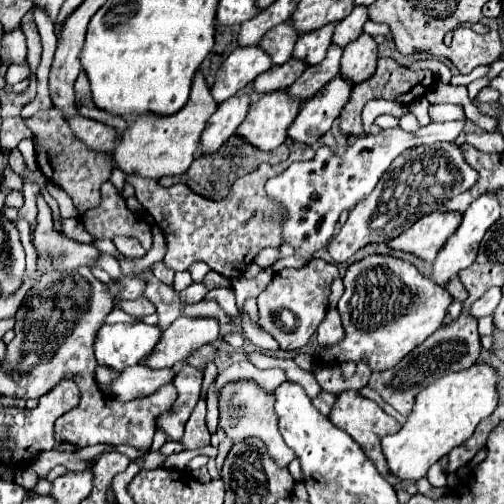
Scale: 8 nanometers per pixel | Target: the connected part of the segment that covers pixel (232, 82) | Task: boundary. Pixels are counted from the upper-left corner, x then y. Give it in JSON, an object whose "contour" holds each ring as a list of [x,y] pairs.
{"contour":[[[260,45],[236,47],[216,73],[216,81],[212,85],[212,95],[216,103],[226,101],[270,67],[272,57]]]}

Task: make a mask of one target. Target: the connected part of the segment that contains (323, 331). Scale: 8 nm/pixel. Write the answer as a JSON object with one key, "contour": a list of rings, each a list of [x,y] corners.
{"contour":[[[330,307],[328,313],[326,313],[326,319],[320,323],[316,333],[318,333],[318,345],[324,347],[324,349],[342,341],[342,337],[346,333],[344,333],[344,327],[342,327],[342,321],[340,321],[340,313]]]}

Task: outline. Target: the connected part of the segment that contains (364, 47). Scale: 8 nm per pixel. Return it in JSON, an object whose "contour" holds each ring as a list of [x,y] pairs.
{"contour":[[[362,33],[356,41],[344,47],[340,75],[350,79],[354,85],[358,85],[360,81],[372,77],[376,69],[376,61],[378,61],[378,45],[368,33]]]}

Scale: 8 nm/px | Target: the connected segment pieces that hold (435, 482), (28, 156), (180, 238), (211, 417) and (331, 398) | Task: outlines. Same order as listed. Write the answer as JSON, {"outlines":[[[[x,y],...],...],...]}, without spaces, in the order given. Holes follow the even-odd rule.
{"outlines":[[[[435,463],[430,467],[430,471],[428,471],[426,479],[430,481],[430,485],[432,485],[432,487],[444,487],[444,485],[446,485],[446,473],[442,471],[442,467],[440,467],[438,463]]],[[[22,139],[22,141],[18,143],[18,151],[22,153],[22,157],[24,157],[26,165],[34,171],[38,165],[36,165],[36,155],[34,155],[34,145],[32,145],[32,139]]],[[[310,145],[294,147],[286,161],[278,165],[262,163],[256,171],[236,179],[228,197],[222,201],[210,201],[206,197],[200,197],[184,183],[162,187],[156,179],[144,179],[140,175],[130,175],[130,173],[126,173],[126,183],[130,183],[136,189],[138,201],[142,203],[147,213],[156,219],[156,225],[162,229],[166,237],[168,251],[162,259],[166,267],[174,271],[184,271],[194,261],[204,261],[212,271],[228,279],[234,279],[244,273],[244,269],[258,255],[260,249],[282,245],[280,213],[276,213],[276,205],[268,201],[268,195],[264,193],[264,183],[276,173],[282,173],[290,163],[306,161],[312,157],[314,157],[314,149]],[[266,203],[270,203],[270,215]],[[256,219],[264,219],[264,223],[258,223]]],[[[216,378],[210,385],[208,389],[207,394],[207,414],[206,414],[206,425],[208,427],[208,430],[211,434],[213,434],[218,426],[218,415],[219,415],[219,409],[218,409],[218,399],[217,395],[214,391],[214,383]]],[[[322,391],[322,393],[314,399],[314,407],[316,407],[322,415],[330,415],[334,403],[336,403],[336,395],[334,395],[334,393],[328,393],[328,391]]]]}

